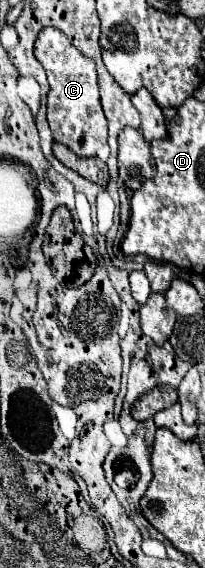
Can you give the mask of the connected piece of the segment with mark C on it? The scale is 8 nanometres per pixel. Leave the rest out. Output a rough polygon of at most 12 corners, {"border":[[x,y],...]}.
{"border":[[57,28],[35,58],[47,72],[57,142],[95,156],[107,142],[95,62]]}

